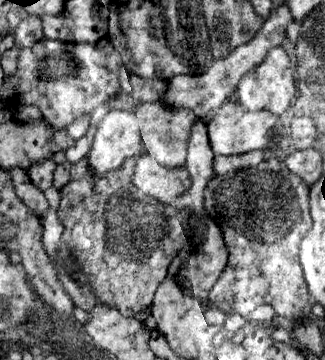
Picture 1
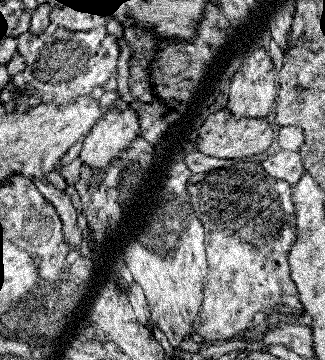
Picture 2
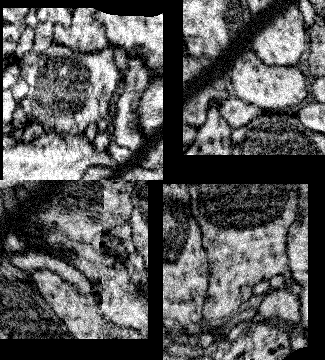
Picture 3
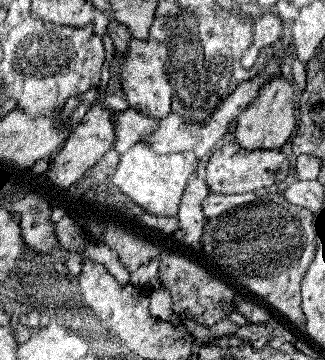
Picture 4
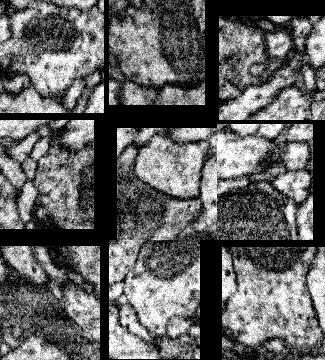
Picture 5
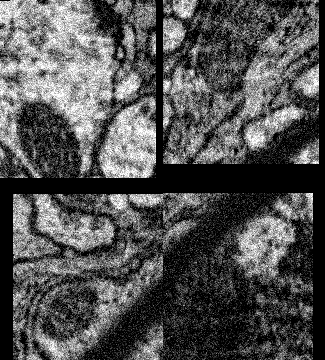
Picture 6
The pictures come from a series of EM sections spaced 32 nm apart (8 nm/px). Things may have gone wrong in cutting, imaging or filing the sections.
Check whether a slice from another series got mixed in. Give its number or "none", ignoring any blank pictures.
6

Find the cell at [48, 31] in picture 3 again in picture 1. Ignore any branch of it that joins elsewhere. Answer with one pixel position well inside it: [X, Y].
[31, 31]

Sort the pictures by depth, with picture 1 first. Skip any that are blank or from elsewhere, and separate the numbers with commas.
1, 5, 4, 2, 3

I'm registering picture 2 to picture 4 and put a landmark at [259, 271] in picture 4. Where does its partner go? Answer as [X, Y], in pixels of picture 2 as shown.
[240, 232]

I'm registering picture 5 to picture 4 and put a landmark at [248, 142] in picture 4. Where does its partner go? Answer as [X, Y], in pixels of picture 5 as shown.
[242, 129]

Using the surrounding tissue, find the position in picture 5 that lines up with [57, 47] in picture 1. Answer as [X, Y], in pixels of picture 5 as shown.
[51, 13]

